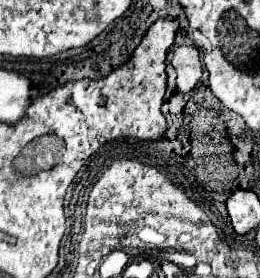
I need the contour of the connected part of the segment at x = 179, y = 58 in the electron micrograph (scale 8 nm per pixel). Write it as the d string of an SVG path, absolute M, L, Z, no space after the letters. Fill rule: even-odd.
M181 45L173 51L171 65L177 71L177 89L181 93L189 93L201 81L203 63L199 57L199 49L187 45Z

